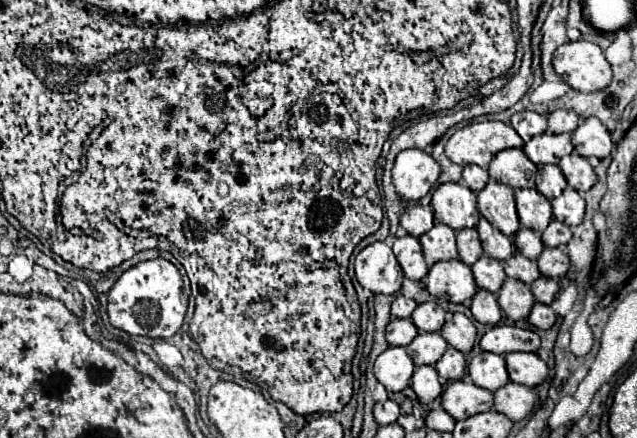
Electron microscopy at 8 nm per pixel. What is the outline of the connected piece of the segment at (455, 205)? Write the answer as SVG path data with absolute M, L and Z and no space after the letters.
M444 183L436 187L432 195L432 211L436 221L452 227L454 231L476 227L480 219L476 195L462 183Z

